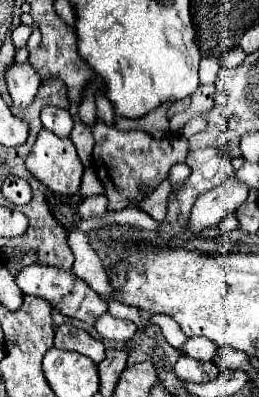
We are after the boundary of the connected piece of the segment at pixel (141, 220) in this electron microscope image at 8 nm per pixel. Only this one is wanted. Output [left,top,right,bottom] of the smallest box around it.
[99,206,159,232]

